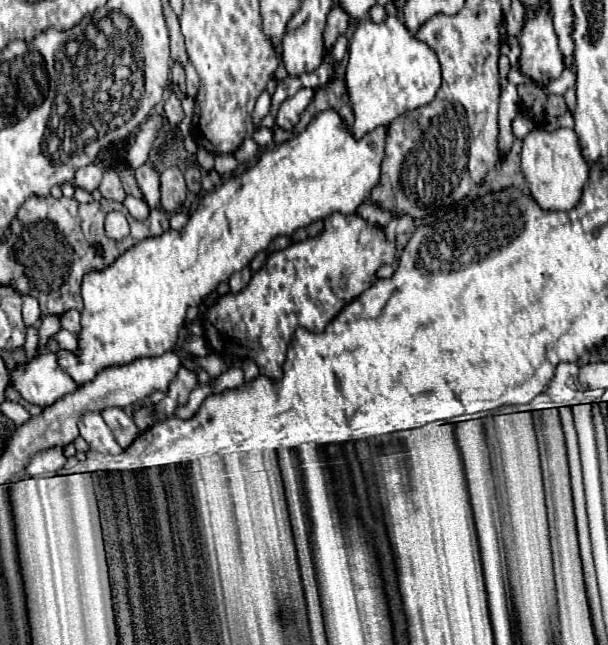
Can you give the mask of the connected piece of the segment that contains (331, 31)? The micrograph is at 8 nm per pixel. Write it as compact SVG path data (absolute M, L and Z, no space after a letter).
M333 7L331 13L329 13L329 17L327 17L327 27L325 27L325 33L323 33L325 45L331 47L337 41L339 33L345 33L347 27L349 27L347 13L343 13L343 9L335 9Z

